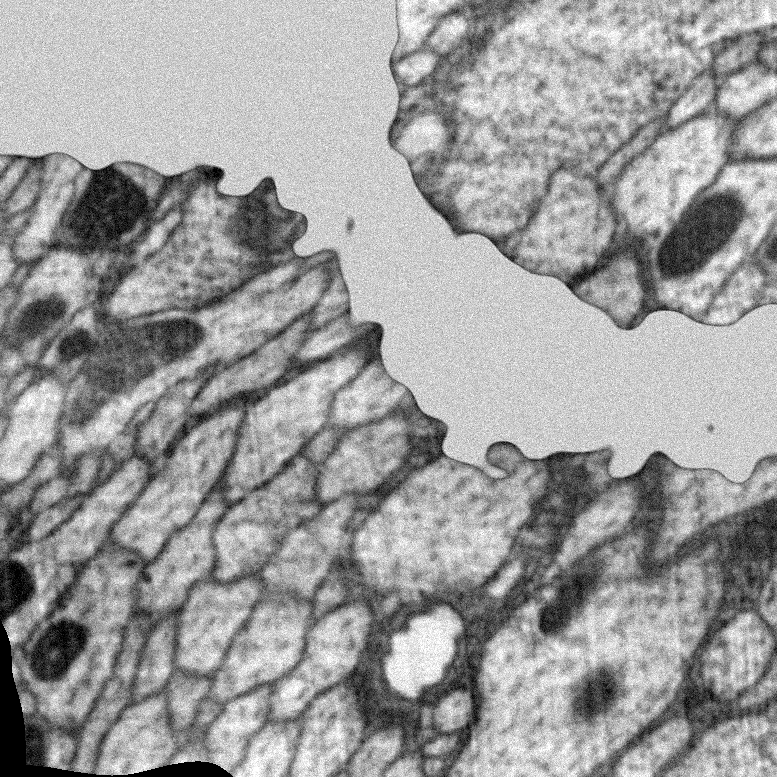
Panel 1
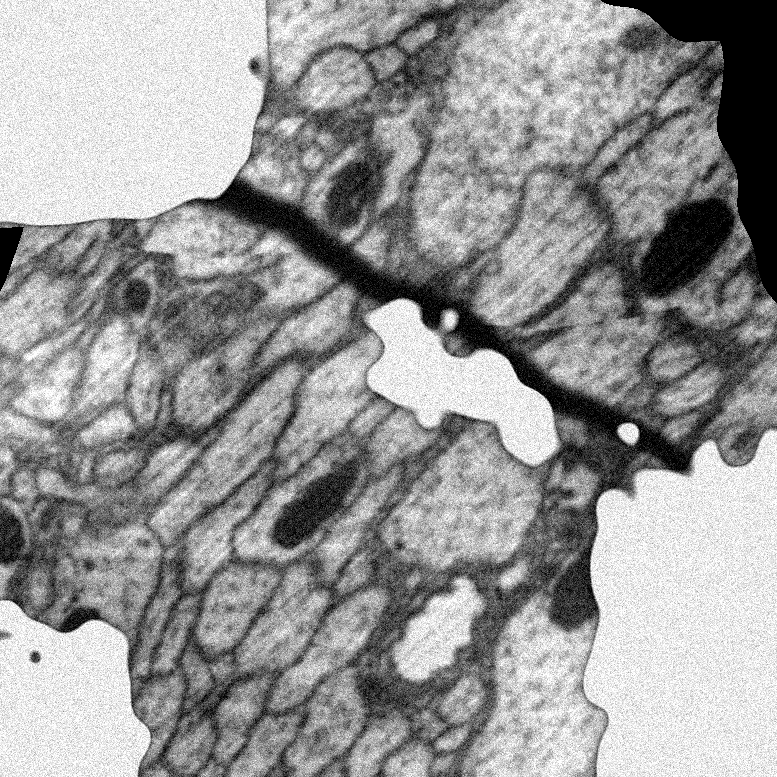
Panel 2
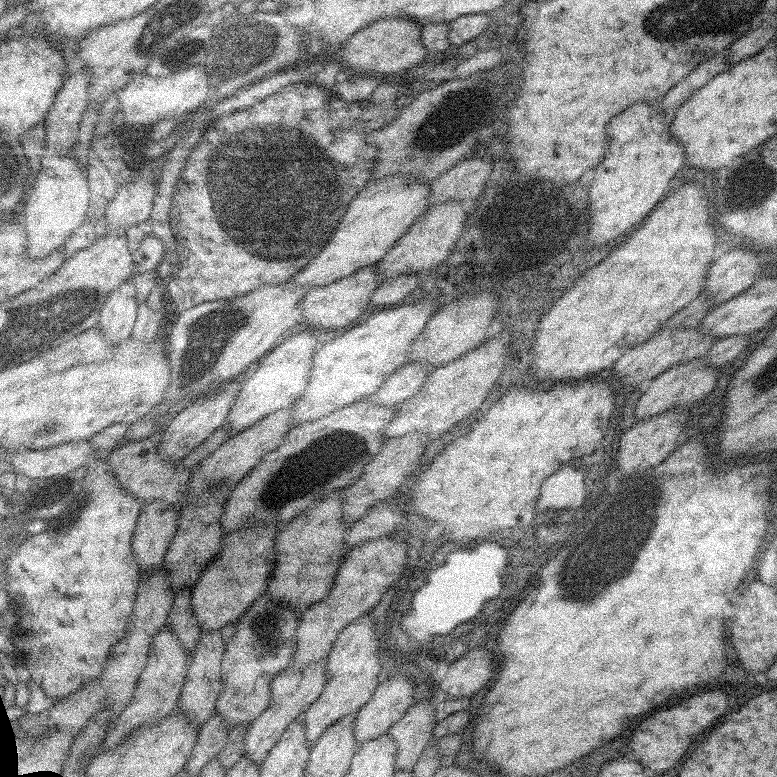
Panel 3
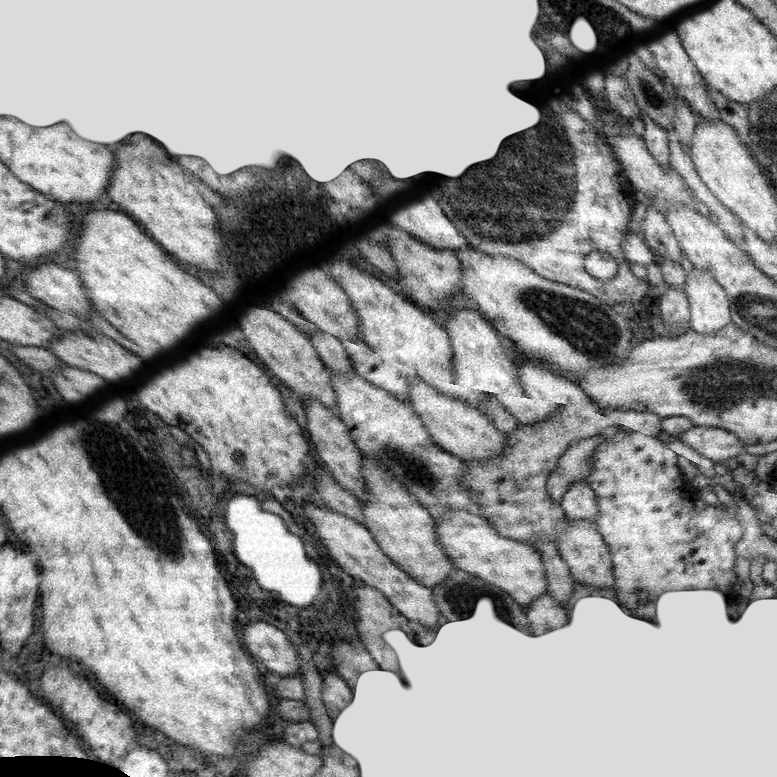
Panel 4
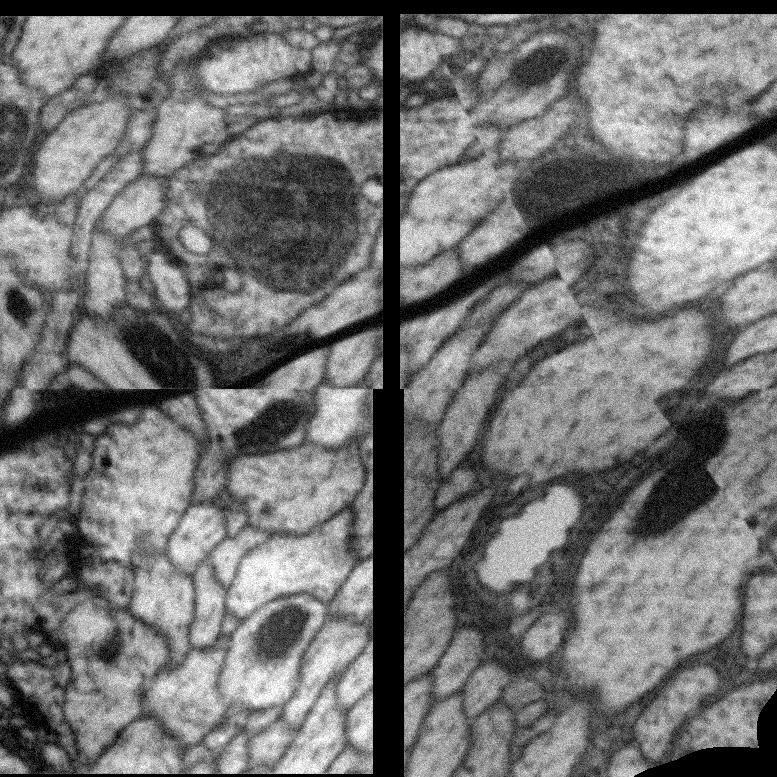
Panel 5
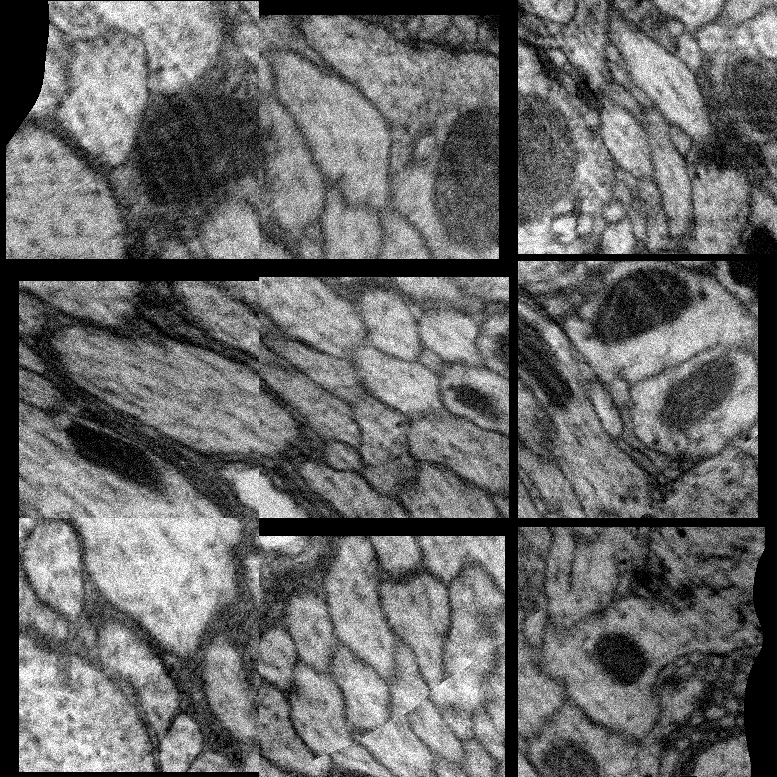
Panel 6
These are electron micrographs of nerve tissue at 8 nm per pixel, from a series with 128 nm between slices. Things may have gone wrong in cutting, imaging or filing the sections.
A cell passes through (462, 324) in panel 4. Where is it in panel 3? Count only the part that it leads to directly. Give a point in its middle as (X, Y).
(281, 377)

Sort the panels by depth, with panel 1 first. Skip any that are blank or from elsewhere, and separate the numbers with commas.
1, 2, 3, 4, 5, 6

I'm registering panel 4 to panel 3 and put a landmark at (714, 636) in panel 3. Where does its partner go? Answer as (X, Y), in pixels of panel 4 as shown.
(56, 621)

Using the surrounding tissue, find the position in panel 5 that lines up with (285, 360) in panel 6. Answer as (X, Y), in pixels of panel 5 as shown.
(506, 327)

